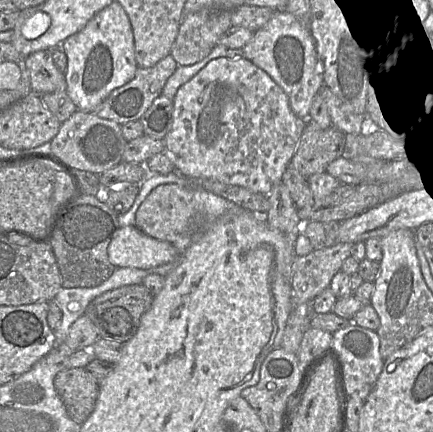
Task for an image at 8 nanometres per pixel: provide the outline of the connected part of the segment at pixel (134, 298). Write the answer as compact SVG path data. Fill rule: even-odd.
M143 284L122 286L93 299L85 314L94 324L99 338L127 343L138 331L141 318L151 307L153 298L154 295Z

